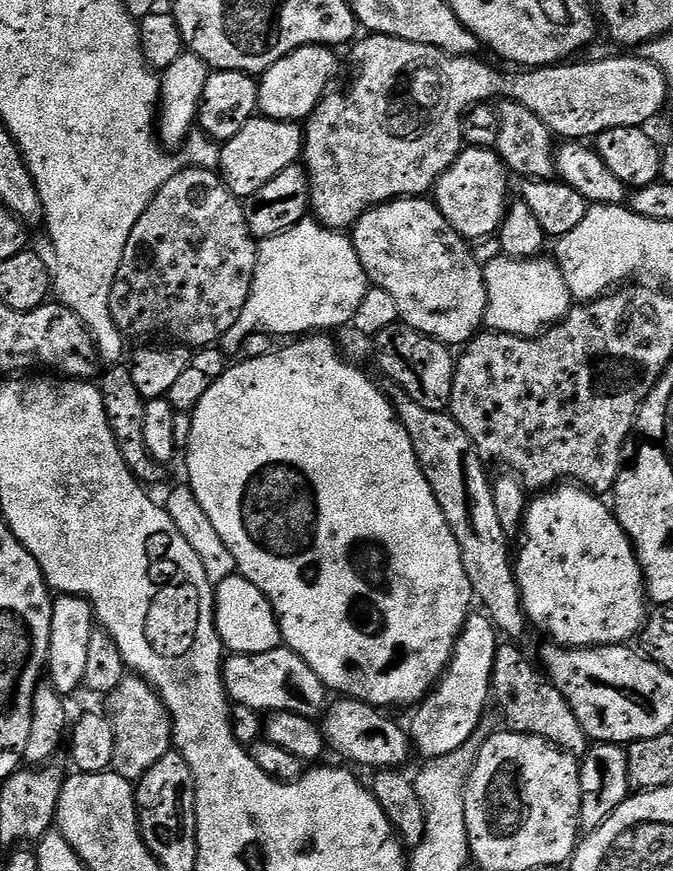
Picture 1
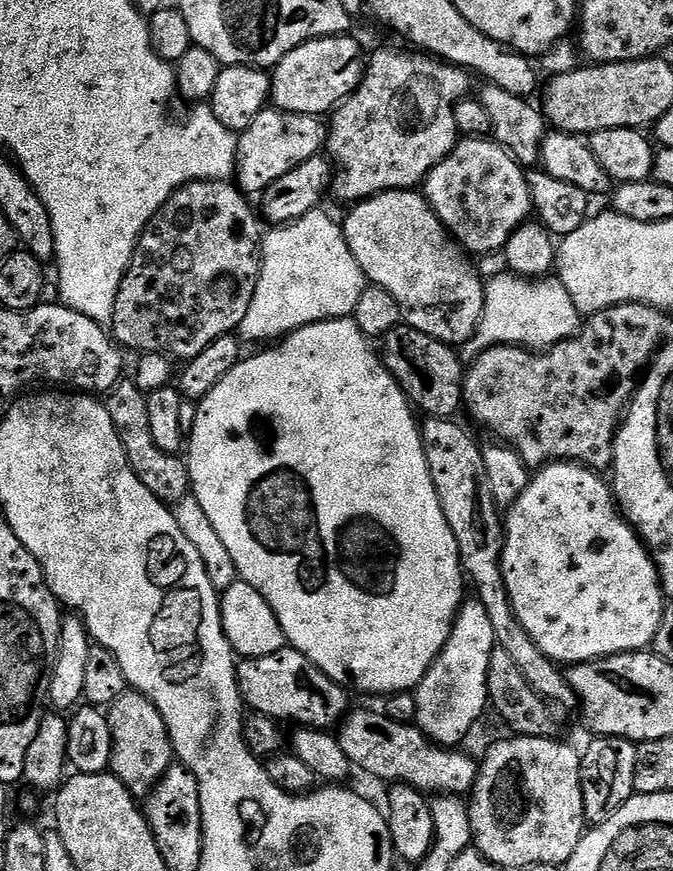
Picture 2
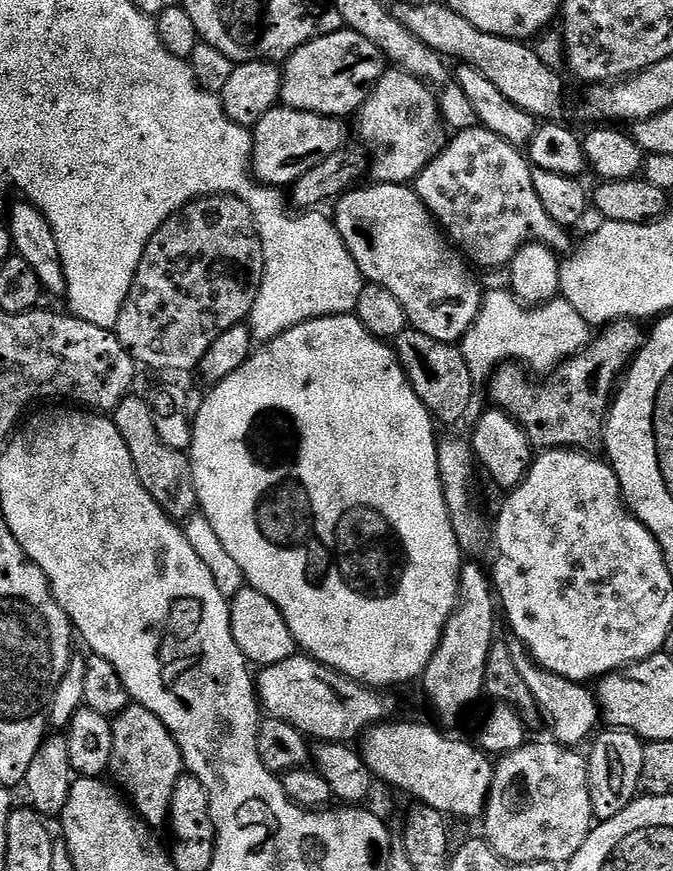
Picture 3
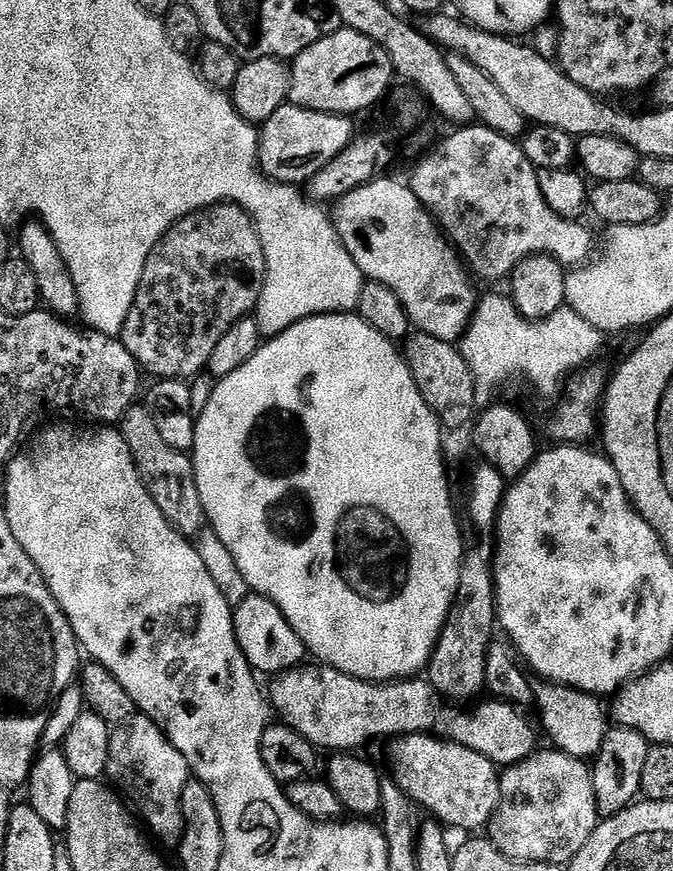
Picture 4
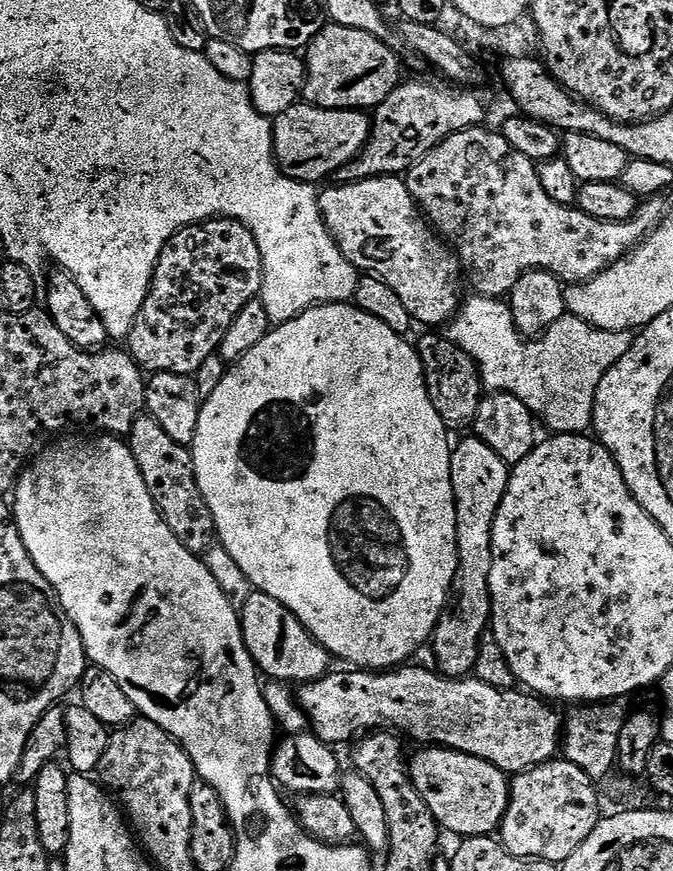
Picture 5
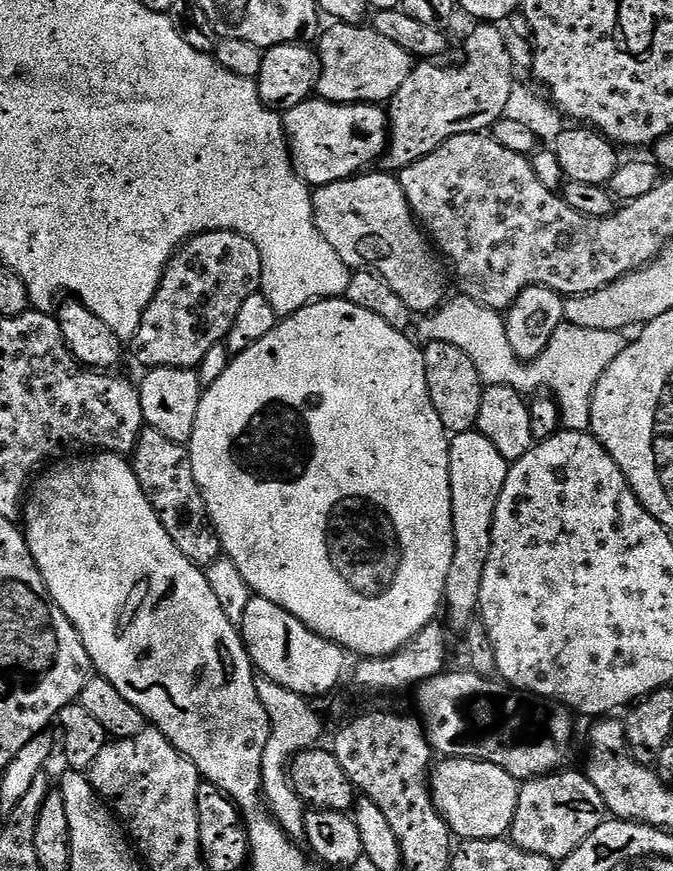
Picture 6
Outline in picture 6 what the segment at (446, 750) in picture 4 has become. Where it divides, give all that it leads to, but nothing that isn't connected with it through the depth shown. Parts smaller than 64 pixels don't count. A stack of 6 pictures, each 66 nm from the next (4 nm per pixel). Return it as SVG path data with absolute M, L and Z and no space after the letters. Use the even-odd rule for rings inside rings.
M444 758L430 773L430 787L436 808L444 816L449 828L461 841L498 840L512 830L518 810L521 781L516 780L502 766L467 758Z

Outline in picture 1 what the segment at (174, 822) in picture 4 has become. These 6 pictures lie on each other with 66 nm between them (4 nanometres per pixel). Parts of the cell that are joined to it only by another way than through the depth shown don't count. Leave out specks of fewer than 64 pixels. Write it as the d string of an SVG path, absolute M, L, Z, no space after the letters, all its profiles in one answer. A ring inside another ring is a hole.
M129 674L112 692L107 693L106 715L116 735L111 771L122 778L139 782L156 762L173 751L172 715L166 710L159 692L143 676Z

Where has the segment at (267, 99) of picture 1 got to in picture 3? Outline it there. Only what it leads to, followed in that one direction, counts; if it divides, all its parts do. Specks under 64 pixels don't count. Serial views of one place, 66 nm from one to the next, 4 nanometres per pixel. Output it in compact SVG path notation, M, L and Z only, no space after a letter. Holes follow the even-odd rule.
M351 30L331 32L325 36L319 36L317 40L311 40L309 44L302 45L297 52L287 57L282 68L284 81L280 87L280 98L283 107L286 108L333 118L345 118L344 116L348 115L351 117L367 102L368 96L384 76L385 71L384 55L378 50L378 46L374 46L374 42L370 42L370 38L362 38L362 34Z

